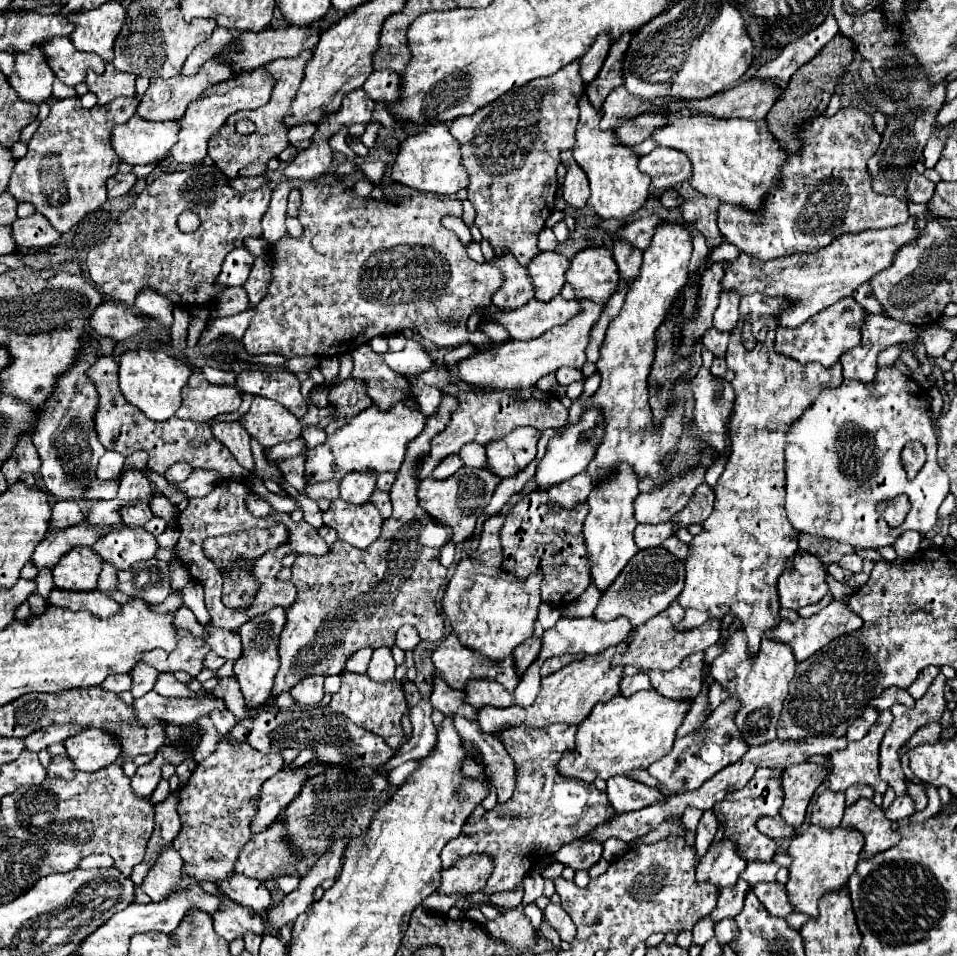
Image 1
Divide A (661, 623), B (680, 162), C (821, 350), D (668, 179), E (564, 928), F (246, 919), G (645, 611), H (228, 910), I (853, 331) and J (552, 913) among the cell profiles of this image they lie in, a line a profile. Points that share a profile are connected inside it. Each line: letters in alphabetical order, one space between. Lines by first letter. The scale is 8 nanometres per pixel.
A
B D
C I
E J
F H
G

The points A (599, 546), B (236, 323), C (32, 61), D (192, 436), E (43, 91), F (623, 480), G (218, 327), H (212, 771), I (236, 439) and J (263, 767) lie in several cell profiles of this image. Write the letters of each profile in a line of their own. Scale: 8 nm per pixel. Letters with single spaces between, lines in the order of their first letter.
A F
B G
C E
D
H J
I

